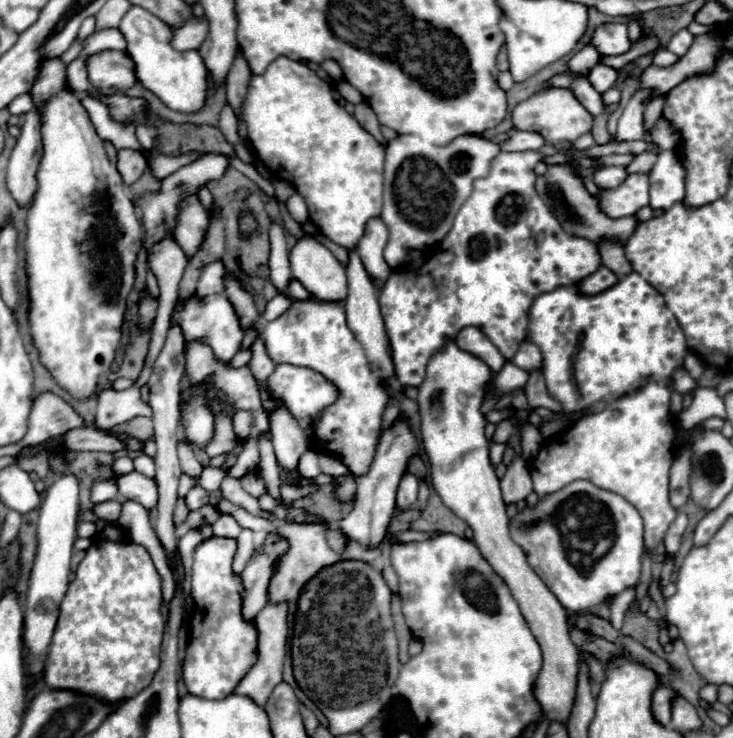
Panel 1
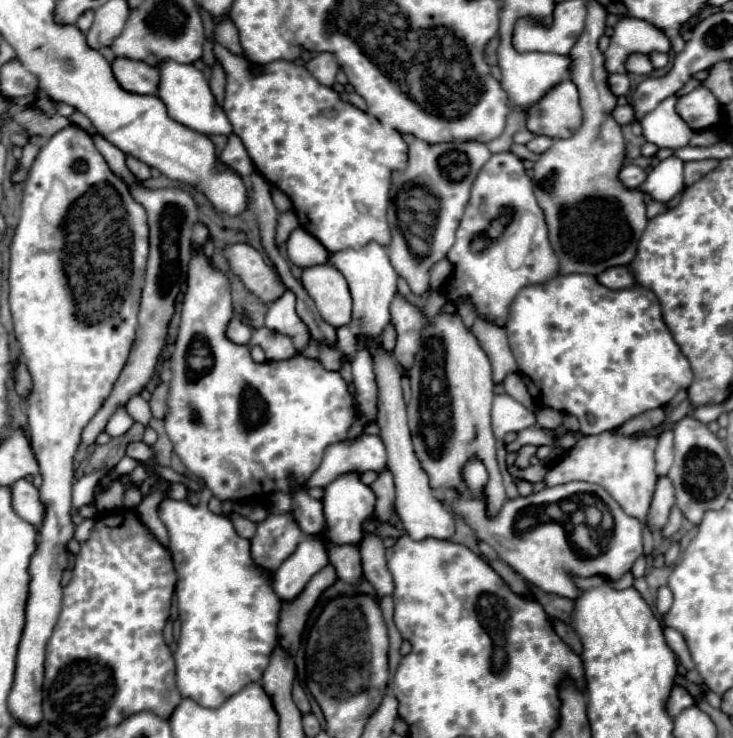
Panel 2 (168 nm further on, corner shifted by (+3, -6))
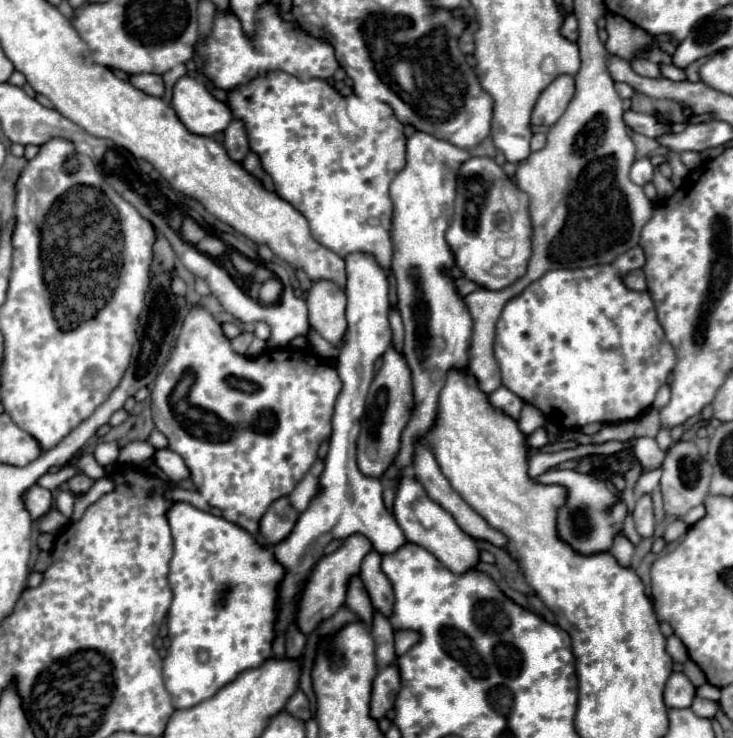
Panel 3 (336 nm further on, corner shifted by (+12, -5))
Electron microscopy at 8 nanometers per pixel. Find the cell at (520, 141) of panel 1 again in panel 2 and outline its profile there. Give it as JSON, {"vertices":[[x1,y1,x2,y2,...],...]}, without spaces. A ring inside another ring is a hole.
{"vertices":[[535,136,533,140,527,142,527,148,529,148,531,152,535,152,535,154,543,154,545,150,551,148,551,144,553,144,551,138,547,138,547,136]]}

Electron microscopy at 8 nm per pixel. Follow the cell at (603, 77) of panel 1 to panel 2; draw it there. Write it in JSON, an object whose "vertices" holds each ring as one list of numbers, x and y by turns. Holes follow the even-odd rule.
{"vertices":[[609,74,607,76,607,84,609,84,609,90,615,96,621,96,621,94,629,92,629,78,627,78,627,74]]}

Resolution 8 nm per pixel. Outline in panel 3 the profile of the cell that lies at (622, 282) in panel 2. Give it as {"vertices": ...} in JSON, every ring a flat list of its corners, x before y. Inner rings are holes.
{"vertices":[[638,269,638,271,632,271,624,277,624,283,634,289,634,291,646,291,646,277,644,277,644,271]]}

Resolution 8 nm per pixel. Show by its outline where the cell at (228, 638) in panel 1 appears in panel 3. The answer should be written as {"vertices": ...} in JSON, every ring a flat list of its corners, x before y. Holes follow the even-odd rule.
{"vertices":[[174,503,174,507,168,511,168,521,174,539,168,581,174,599,168,611,170,647,164,659,164,685,172,695,174,709,190,709,214,697,242,671,260,667,264,659,272,657,272,641,276,637,276,603,286,573,272,555,272,547,260,545,248,531,226,521,224,517,200,511,190,503],[200,651,208,653,204,663,198,657]]}

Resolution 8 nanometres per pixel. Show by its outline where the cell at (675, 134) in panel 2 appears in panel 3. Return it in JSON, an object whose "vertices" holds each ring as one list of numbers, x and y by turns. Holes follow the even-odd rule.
{"vertices":[[660,65,660,69,662,69,662,75,666,77,666,79,672,79,672,81,684,81,686,79,686,71,684,69,680,69,680,67,664,67,664,65]]}

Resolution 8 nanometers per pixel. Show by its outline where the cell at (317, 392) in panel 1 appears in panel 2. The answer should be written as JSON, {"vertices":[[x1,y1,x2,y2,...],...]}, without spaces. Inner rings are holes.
{"vertices":[[203,248,191,250,187,290,181,306,181,324,173,352,173,378,167,402,169,414,163,420,175,454,191,474,205,480,207,488,219,500,249,500,277,490,289,492,289,474,293,474,299,484,305,484,319,468,325,448,345,440,353,424,353,398,349,396,341,374,329,372,317,360,305,356,257,364,251,360,247,346,233,344,225,336,225,328,233,318,231,284,205,256]]}

